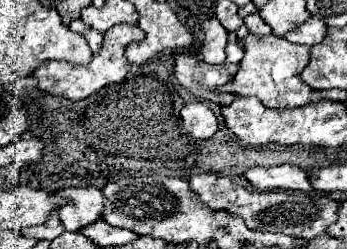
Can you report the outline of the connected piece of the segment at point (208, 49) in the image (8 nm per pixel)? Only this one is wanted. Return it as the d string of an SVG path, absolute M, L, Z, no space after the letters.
M211 17L205 19L201 23L205 37L203 37L203 47L201 47L201 55L205 63L211 65L221 65L225 63L225 45L227 45L227 31L225 27L221 27L219 19Z

